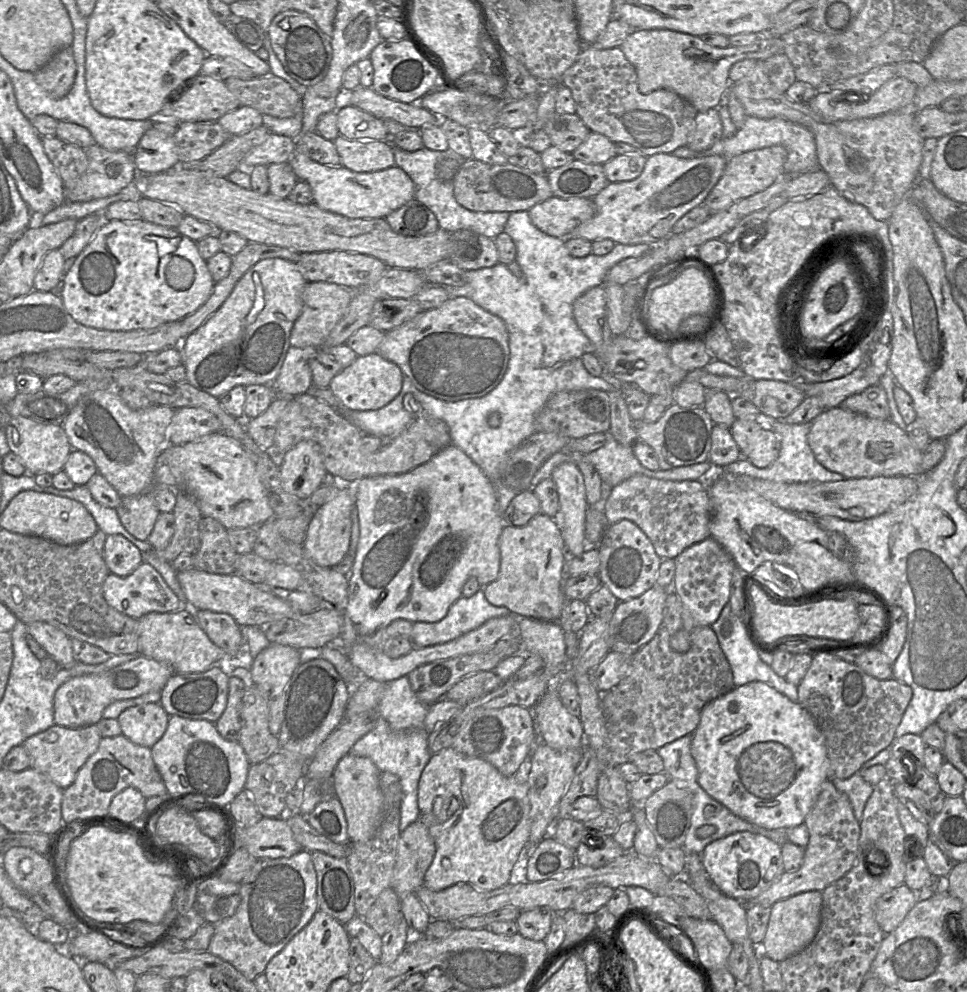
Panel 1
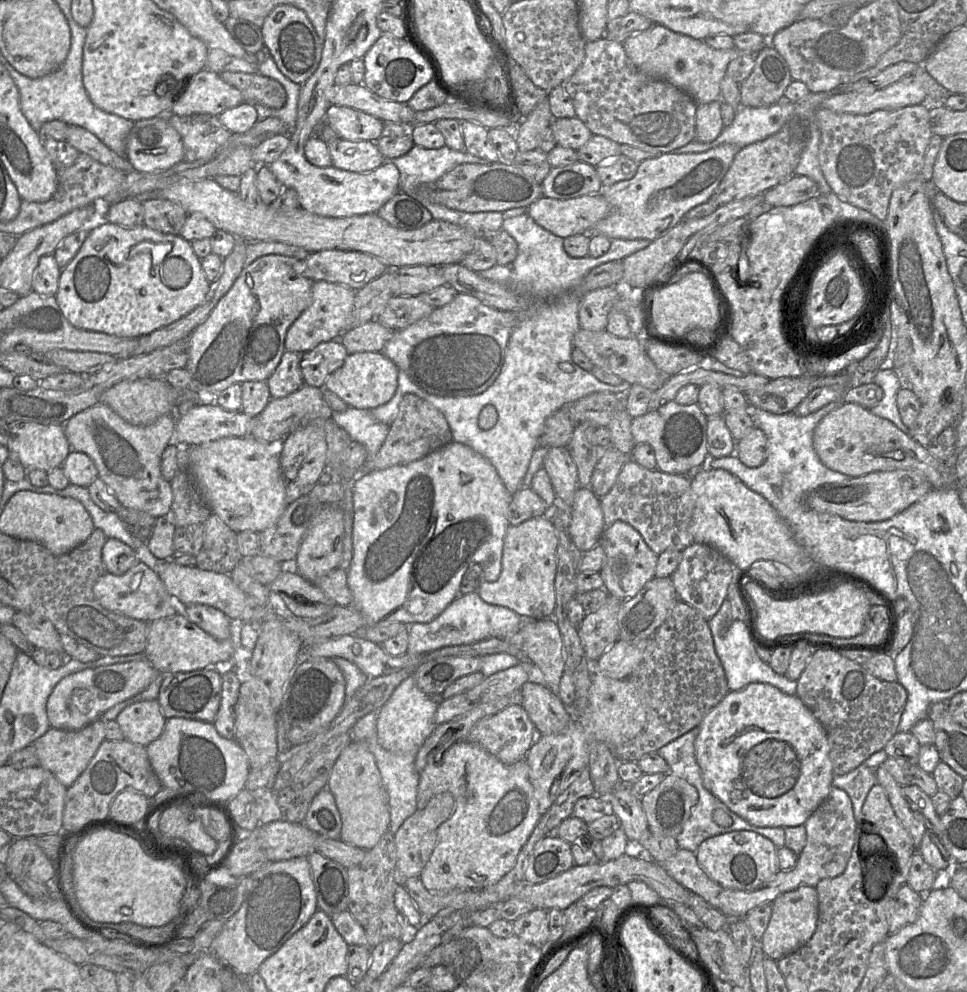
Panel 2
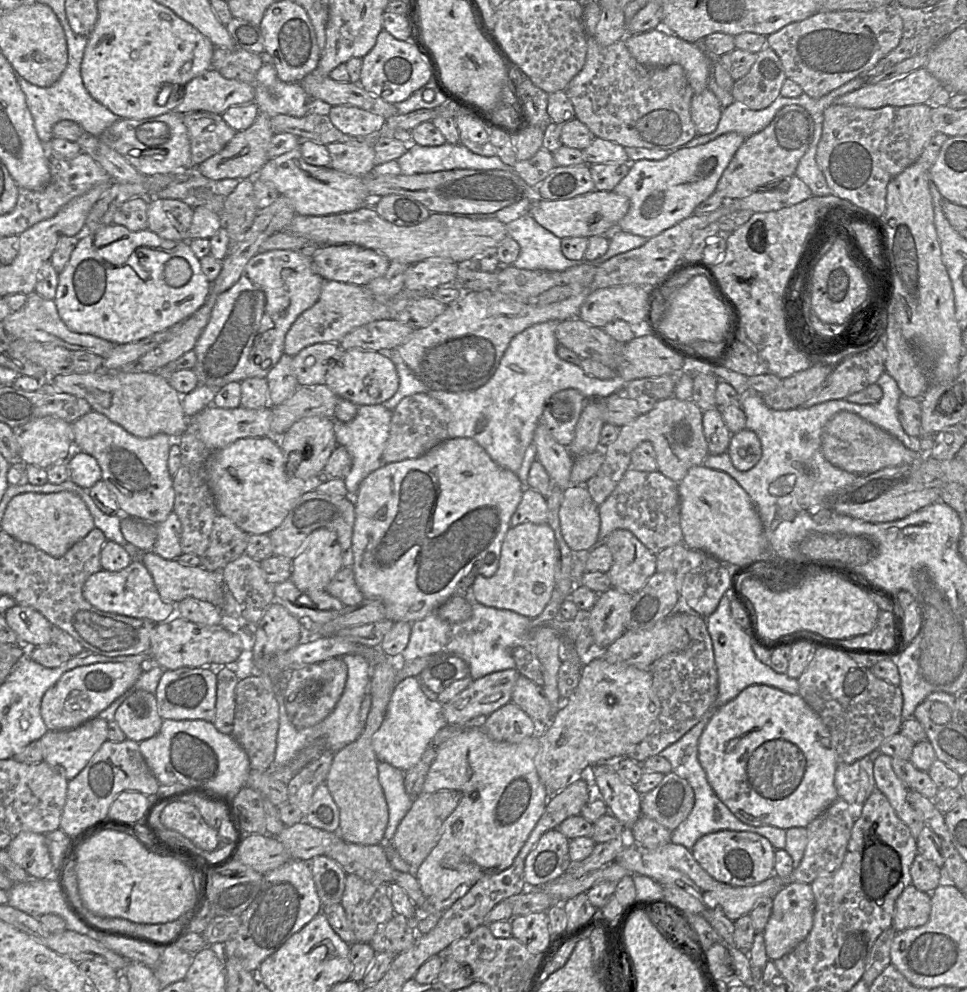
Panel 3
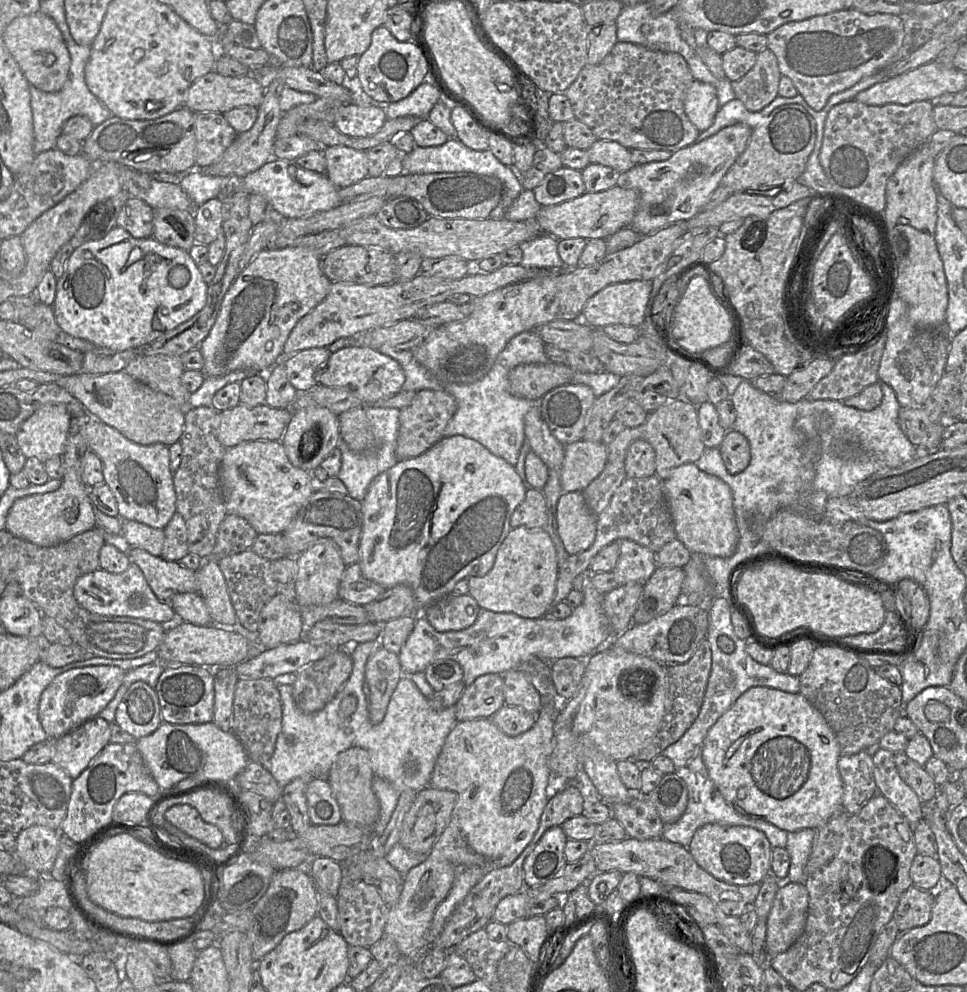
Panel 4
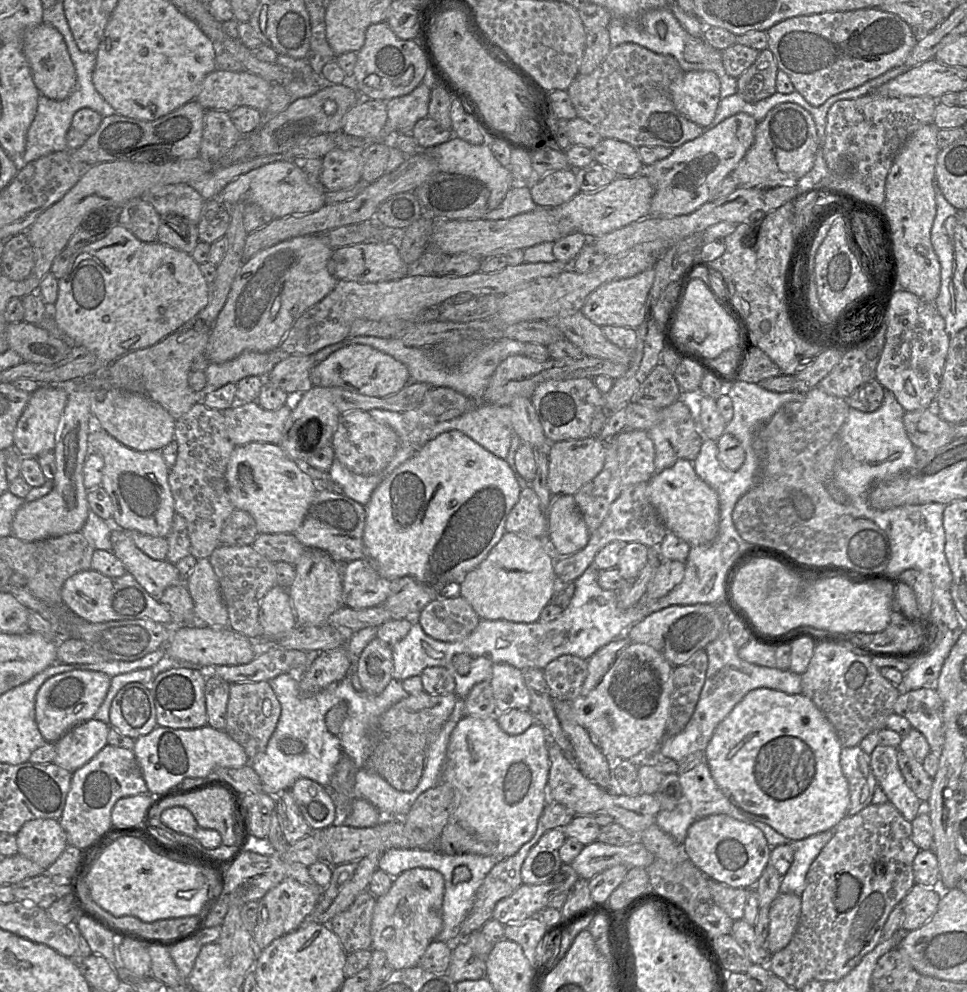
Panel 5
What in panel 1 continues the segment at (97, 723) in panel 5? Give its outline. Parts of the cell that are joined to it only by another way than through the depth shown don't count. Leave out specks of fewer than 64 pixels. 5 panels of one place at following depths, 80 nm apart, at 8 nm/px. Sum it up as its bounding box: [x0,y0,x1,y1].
[22,724,101,790]

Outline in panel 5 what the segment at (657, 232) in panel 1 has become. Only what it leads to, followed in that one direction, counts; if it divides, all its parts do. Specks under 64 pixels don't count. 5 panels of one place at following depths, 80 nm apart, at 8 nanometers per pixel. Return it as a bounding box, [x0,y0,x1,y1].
[642,112,758,217]

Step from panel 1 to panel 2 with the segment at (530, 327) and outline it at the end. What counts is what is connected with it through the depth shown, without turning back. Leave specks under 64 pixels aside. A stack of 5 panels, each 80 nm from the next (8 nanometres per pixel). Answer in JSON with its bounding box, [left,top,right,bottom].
[371,212,651,490]

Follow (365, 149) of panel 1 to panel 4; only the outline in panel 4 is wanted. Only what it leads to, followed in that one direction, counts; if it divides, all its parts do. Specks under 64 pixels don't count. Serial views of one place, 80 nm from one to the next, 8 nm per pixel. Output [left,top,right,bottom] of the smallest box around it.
[324,146,369,188]

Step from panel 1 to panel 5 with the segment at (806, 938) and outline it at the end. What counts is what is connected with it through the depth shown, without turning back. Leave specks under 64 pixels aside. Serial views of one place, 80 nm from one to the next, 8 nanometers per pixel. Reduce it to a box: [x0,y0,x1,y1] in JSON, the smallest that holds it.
[766,893,801,954]

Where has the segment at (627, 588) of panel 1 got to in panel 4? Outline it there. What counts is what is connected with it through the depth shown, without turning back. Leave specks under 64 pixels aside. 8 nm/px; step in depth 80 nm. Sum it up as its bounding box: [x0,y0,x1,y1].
[612,541,657,586]

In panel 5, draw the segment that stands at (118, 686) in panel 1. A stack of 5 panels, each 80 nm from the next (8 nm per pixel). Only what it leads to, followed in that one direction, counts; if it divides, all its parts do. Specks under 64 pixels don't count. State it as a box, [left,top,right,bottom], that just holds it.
[35,670,111,743]

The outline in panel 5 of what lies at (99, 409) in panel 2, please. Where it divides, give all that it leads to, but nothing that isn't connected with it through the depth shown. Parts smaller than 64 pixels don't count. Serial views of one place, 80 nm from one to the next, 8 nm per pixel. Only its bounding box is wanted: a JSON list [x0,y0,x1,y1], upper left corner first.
[88,424,176,537]

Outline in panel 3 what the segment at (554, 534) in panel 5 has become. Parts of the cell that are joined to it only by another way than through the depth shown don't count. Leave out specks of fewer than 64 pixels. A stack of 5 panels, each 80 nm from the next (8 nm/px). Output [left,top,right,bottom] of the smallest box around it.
[559,485,600,552]

